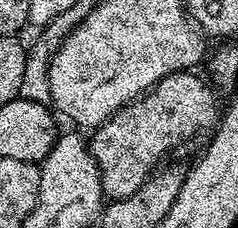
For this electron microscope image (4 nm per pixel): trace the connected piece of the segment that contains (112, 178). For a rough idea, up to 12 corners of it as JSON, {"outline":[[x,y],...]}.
{"outline":[[196,72],[91,131],[105,199],[134,196],[222,102]]}

